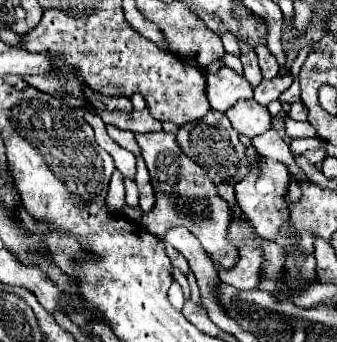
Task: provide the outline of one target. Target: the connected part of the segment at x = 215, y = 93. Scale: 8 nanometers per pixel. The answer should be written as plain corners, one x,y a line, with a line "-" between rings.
221,67
219,73
207,75
207,81
209,81
207,93
209,93
211,109
227,111
239,99
253,97
253,89
251,89
249,81
245,79
245,75
239,75
229,67

